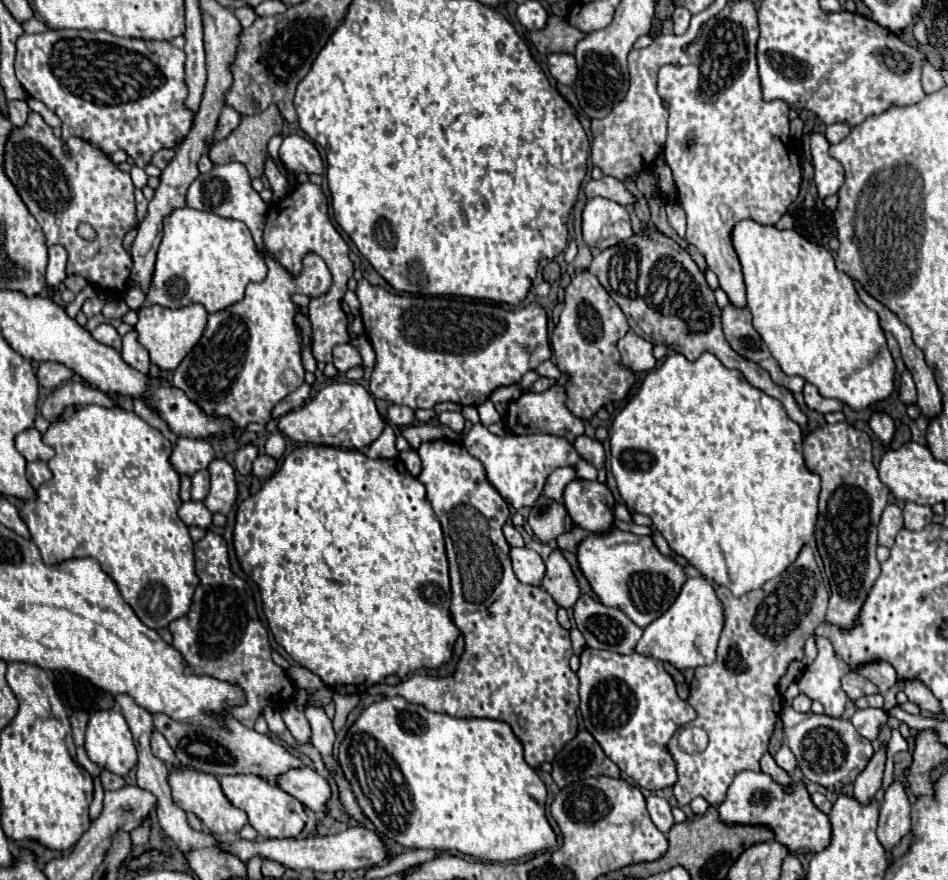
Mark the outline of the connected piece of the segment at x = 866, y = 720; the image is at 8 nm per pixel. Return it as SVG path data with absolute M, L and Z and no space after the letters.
M864 708L864 710L856 710L850 722L864 738L876 740L880 730L888 724L888 714L882 708Z

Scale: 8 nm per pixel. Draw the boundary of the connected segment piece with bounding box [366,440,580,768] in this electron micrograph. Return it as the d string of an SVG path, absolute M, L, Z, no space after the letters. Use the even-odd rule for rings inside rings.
M430 440L422 442L418 448L422 460L422 472L418 480L426 486L428 502L438 516L444 540L446 554L450 564L452 580L452 618L458 630L466 638L466 652L460 658L452 678L428 678L414 674L412 678L400 682L398 686L378 684L366 692L371 696L395 695L406 698L412 704L422 704L428 710L444 712L454 718L492 718L510 724L514 736L524 748L526 762L534 768L540 762L552 762L554 754L572 740L578 732L578 676L568 666L572 656L570 636L556 620L556 602L540 586L524 584L512 572L508 560L508 542L502 534L502 526L510 516L506 500L498 490L488 482L486 470L480 460L472 458L462 442L458 440Z

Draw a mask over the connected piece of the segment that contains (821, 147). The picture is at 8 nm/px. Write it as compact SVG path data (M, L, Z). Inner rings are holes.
M822 134L810 136L810 150L812 150L812 164L814 164L814 182L818 188L818 196L824 200L838 192L844 182L844 168L838 160L828 156L828 140Z

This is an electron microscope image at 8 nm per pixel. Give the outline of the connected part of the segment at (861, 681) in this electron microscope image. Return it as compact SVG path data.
M848 672L842 678L842 688L850 696L850 700L856 700L856 698L868 696L868 694L880 694L878 688L868 678L864 678L864 676L856 674L856 672Z

